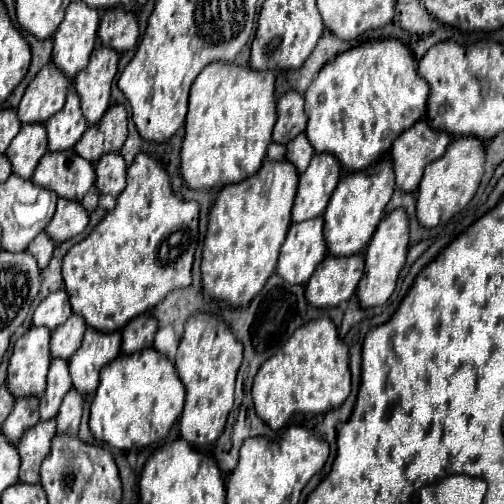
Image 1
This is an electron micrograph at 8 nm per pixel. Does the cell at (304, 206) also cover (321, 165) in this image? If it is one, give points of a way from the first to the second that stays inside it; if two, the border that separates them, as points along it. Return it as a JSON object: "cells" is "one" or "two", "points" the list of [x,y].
{"cells":"one","points":[[316,187]]}

